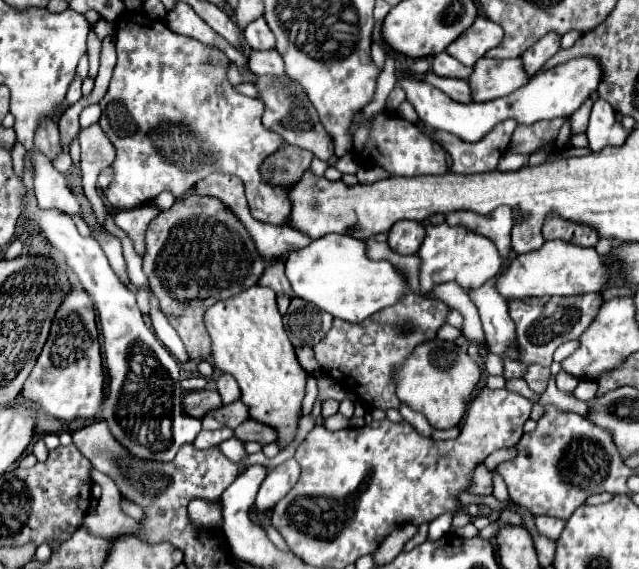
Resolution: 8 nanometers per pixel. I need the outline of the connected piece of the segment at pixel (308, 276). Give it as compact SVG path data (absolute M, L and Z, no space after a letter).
M335 233L325 235L321 239L311 241L305 249L289 253L289 257L285 261L285 275L297 297L317 305L319 309L331 313L333 317L339 317L349 323L361 323L367 317L371 317L375 311L391 307L391 305L399 303L399 299L403 299L403 295L407 295L407 279L389 261L369 259L365 241L353 239L349 235L335 235Z

